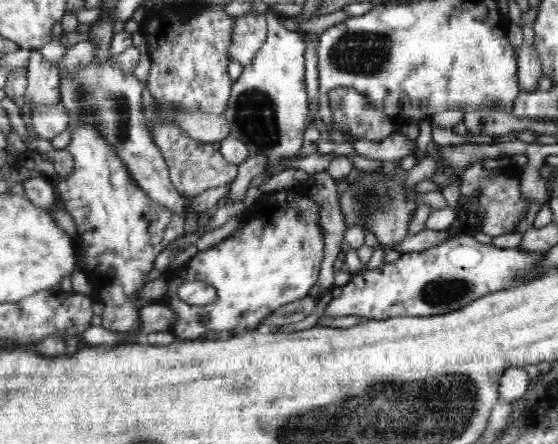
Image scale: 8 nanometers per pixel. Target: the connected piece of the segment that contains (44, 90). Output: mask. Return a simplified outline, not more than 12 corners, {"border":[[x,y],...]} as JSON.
{"border":[[32,50],[24,99],[56,105],[60,71]]}

